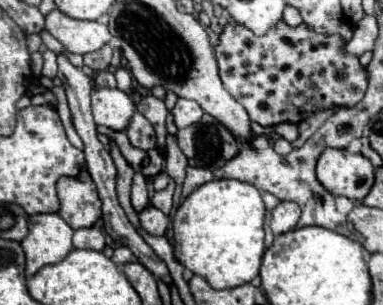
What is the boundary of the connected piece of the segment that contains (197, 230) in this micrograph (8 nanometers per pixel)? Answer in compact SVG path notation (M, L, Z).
M212 179L192 191L172 219L174 251L178 261L194 275L204 277L214 289L250 283L260 269L264 253L264 213L260 191L244 181Z

